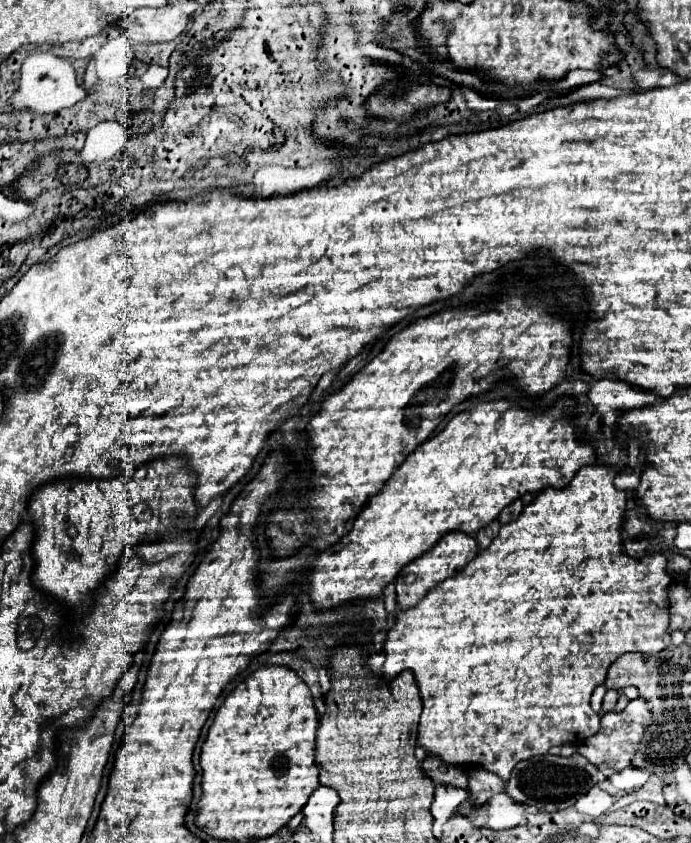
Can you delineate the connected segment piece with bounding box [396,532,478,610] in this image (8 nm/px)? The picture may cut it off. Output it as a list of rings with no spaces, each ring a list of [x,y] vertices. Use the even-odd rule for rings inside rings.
[[[450,532],[446,534],[432,550],[428,550],[422,558],[416,558],[414,562],[410,562],[404,570],[402,570],[402,576],[404,574],[414,574],[416,576],[416,582],[414,584],[406,584],[406,582],[396,582],[396,600],[398,600],[398,606],[402,606],[404,610],[406,608],[412,608],[416,606],[426,594],[430,588],[434,588],[438,582],[454,576],[458,570],[462,570],[474,556],[478,554],[478,542],[468,536],[468,534],[462,534],[462,532]]]

